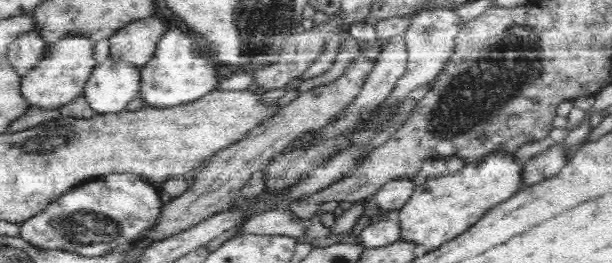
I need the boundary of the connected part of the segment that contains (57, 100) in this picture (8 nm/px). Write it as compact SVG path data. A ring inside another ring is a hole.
M66 35L54 46L48 47L44 58L21 78L21 95L30 107L44 110L63 107L83 94L86 81L96 64L93 40L80 35Z

